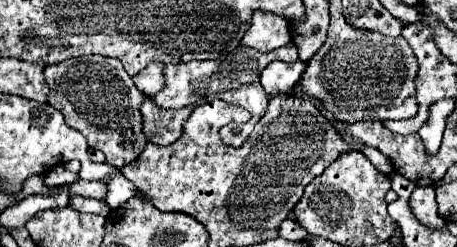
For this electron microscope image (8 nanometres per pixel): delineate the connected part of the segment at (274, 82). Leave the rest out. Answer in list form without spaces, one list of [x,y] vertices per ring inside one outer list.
[[[281,61],[271,63],[261,73],[261,85],[265,87],[269,97],[277,95],[277,93],[289,93],[299,83],[303,69],[305,69],[303,61],[297,61],[291,65],[281,63]]]

